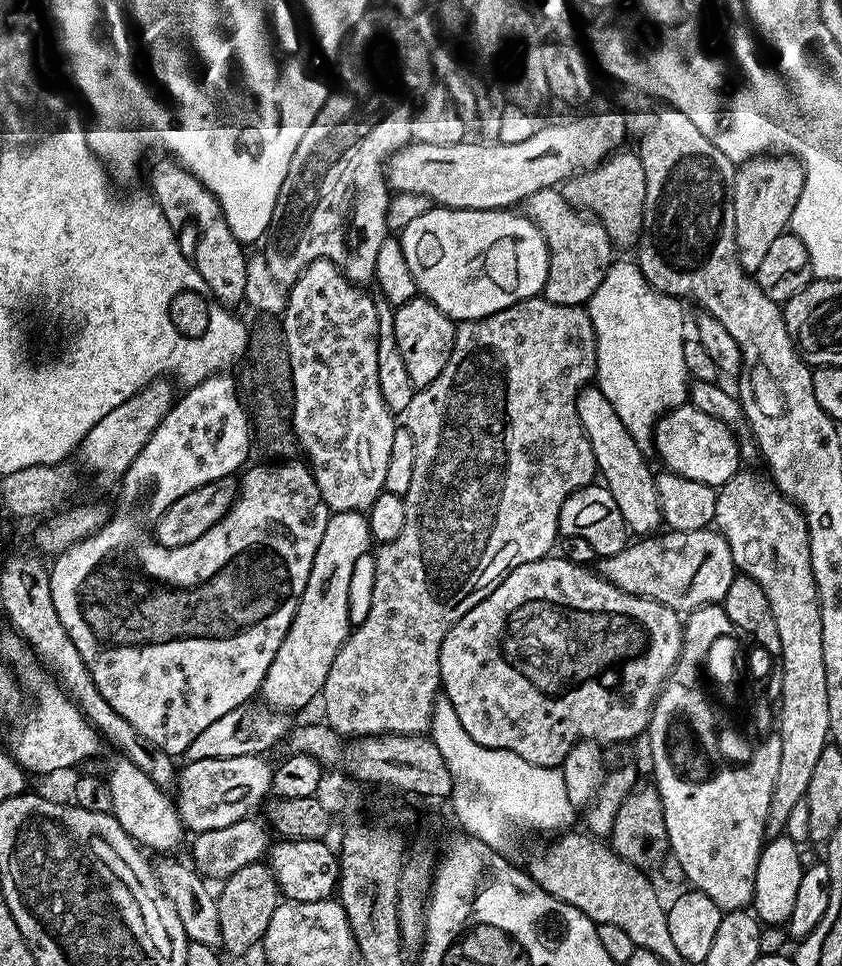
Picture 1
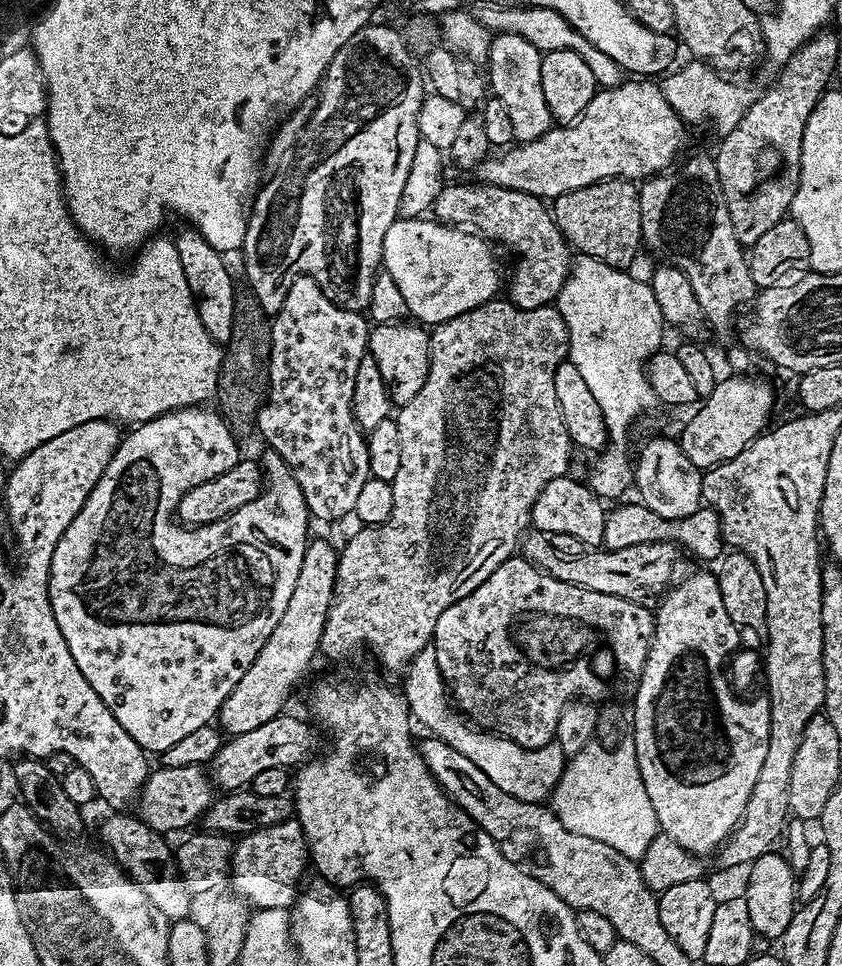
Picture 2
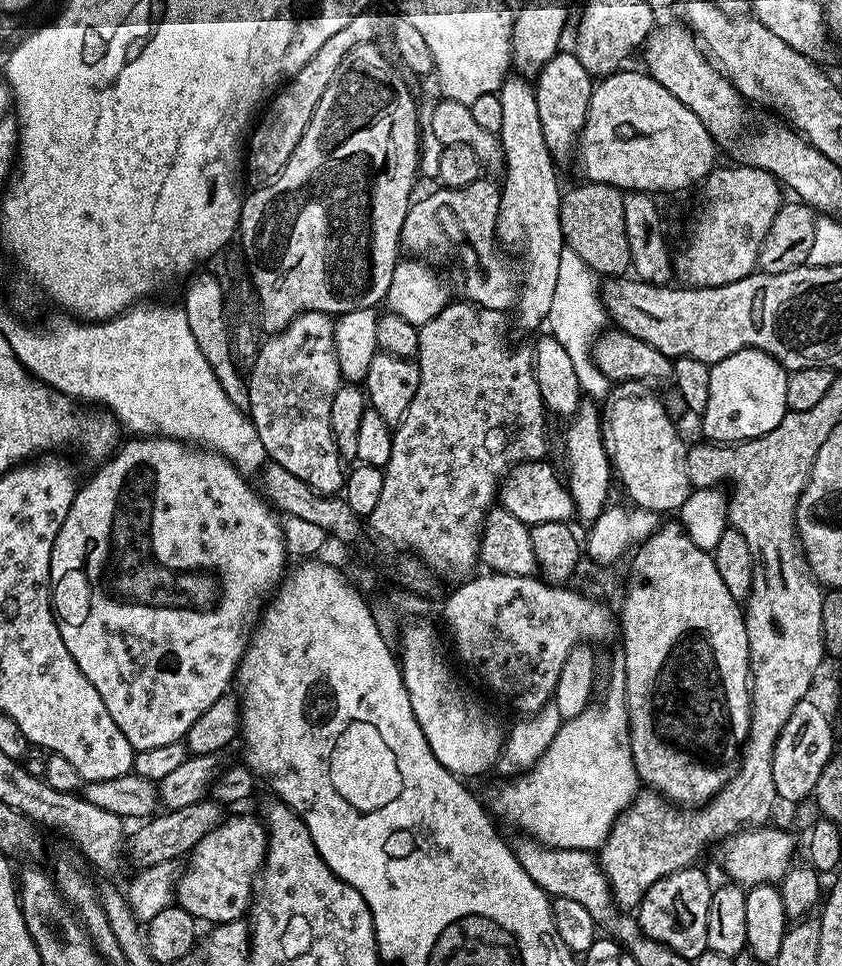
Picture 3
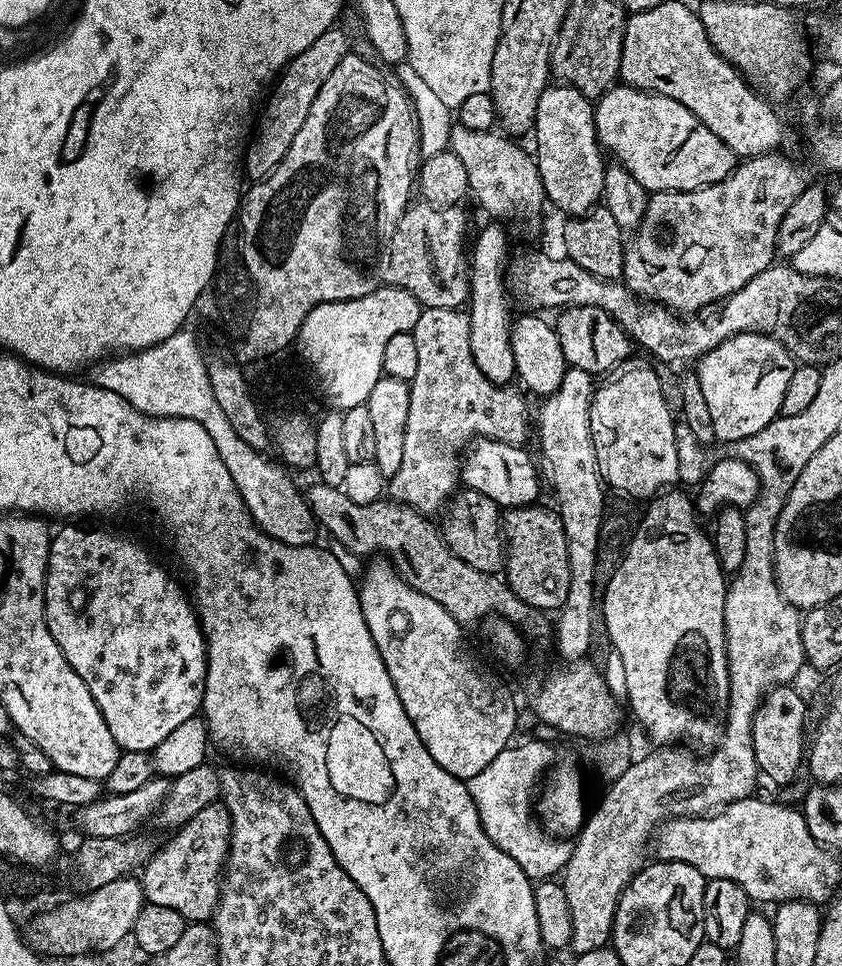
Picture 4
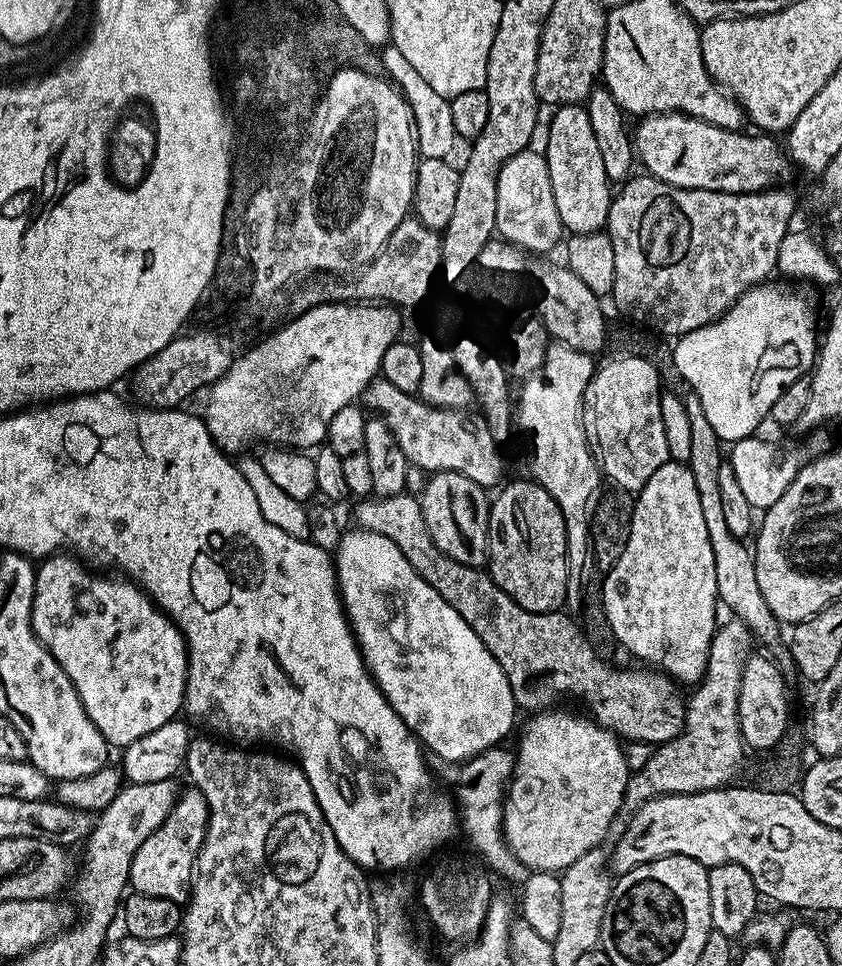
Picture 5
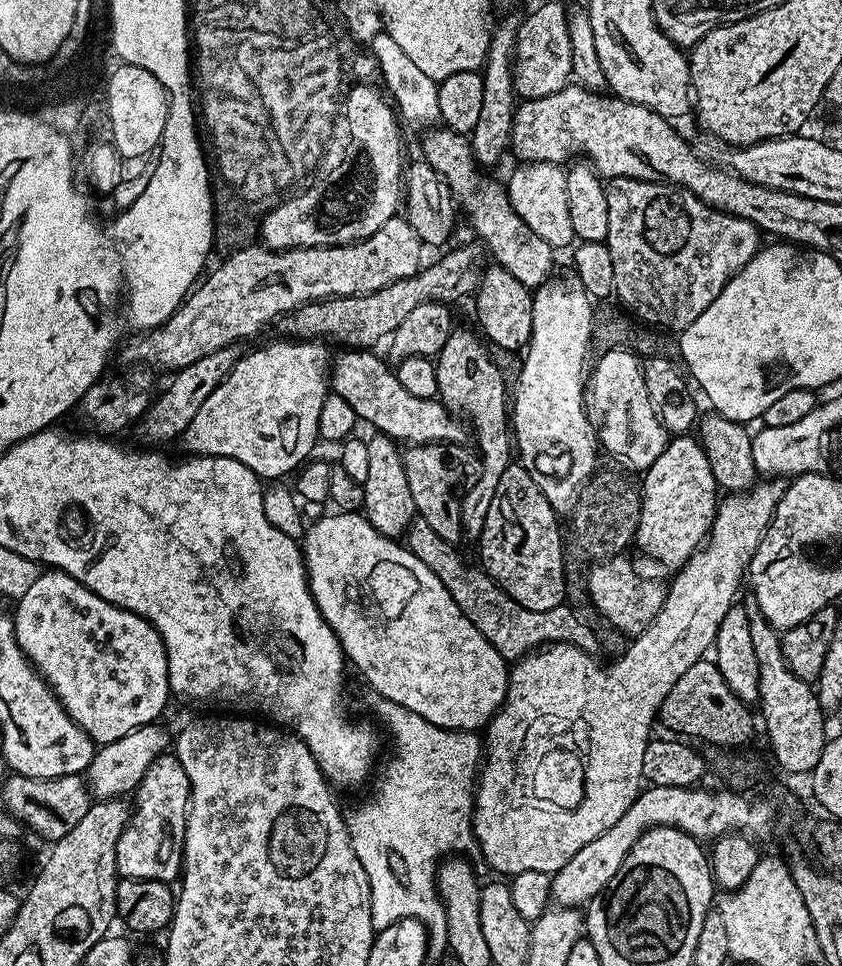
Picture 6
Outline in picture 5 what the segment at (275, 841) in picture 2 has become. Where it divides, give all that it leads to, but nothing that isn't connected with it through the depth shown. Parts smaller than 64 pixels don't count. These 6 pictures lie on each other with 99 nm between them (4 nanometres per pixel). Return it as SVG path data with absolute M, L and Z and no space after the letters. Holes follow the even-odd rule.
M195 786L181 791L176 804L170 810L166 822L134 854L128 871L128 882L132 892L150 894L154 898L166 898L170 902L183 905L190 895L192 878L196 870L196 856L208 829L208 803Z

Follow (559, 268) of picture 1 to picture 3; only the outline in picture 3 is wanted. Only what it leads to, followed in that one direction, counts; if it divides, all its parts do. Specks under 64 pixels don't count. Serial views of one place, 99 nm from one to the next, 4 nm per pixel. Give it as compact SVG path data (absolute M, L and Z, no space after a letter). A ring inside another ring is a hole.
M481 178L465 188L440 186L437 189L425 200L417 199L409 207L400 231L403 251L420 258L428 258L431 252L436 256L456 252L460 268L464 271L463 299L479 308L507 313L518 299L518 276L500 257L501 249L496 238L501 185Z

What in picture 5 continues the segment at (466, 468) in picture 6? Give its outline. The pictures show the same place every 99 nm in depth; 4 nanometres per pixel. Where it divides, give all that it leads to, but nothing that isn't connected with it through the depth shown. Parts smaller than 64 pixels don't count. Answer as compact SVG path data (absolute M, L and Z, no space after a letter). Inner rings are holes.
M434 472L425 479L418 499L422 506L422 518L426 518L426 530L430 530L430 538L434 538L434 546L438 546L442 554L454 558L454 562L484 568L488 562L487 528L490 505L486 489L478 486L478 482L470 482L464 472Z

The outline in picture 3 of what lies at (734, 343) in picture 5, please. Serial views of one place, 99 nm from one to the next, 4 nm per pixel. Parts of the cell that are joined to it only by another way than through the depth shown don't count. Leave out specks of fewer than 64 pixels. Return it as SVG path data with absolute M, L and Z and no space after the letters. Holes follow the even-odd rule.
M743 348L730 358L722 358L722 362L713 364L709 370L710 386L709 401L702 415L704 421L704 432L709 441L712 442L739 442L741 440L752 440L756 436L766 434L782 422L786 406L786 382L788 372L779 364L774 357L757 348Z

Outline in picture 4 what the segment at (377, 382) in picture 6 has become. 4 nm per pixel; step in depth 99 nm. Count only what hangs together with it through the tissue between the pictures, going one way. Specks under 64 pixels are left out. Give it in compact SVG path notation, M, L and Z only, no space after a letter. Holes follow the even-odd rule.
M473 440L462 456L463 483L478 494L490 498L504 510L535 505L541 499L540 476L536 473L536 464L526 449L527 447L519 444L497 440Z

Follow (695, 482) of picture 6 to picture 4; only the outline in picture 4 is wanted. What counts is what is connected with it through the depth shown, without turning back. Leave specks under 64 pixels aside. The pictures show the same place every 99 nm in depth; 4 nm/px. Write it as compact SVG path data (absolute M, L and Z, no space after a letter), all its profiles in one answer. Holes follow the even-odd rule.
M665 490L660 493L659 496L655 497L647 505L646 511L641 515L640 525L636 528L636 532L632 536L632 540L628 544L627 548L624 550L623 556L620 558L620 563L616 565L614 574L607 577L606 583L608 585L603 585L602 588L602 628L608 631L608 640L612 645L610 645L611 651L618 653L622 658L622 667L626 669L626 703L632 707L632 712L636 715L636 720L638 723L644 727L644 732L653 740L653 745L656 746L676 746L683 742L685 745L691 746L693 749L696 748L708 748L704 750L715 749L716 745L719 744L720 739L724 737L724 717L728 715L728 695L730 694L730 678L728 677L728 655L726 654L726 634L724 633L724 594L726 591L726 573L723 568L721 568L718 558L716 557L716 548L713 546L709 533L707 531L703 532L700 529L701 517L698 515L697 507L694 503L693 497L687 496L684 492L676 492L677 490Z

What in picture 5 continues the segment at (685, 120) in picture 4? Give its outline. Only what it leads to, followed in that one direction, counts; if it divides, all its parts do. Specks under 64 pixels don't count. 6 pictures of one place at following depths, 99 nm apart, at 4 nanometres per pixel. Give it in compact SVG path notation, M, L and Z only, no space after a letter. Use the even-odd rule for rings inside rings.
M661 112L645 116L634 128L634 156L644 163L643 171L649 176L658 178L670 186L679 188L697 188L711 192L762 192L784 182L790 169L790 161L785 149L775 144L768 134L747 136L747 131L731 132L704 120L696 120L693 116L685 116L679 112Z

